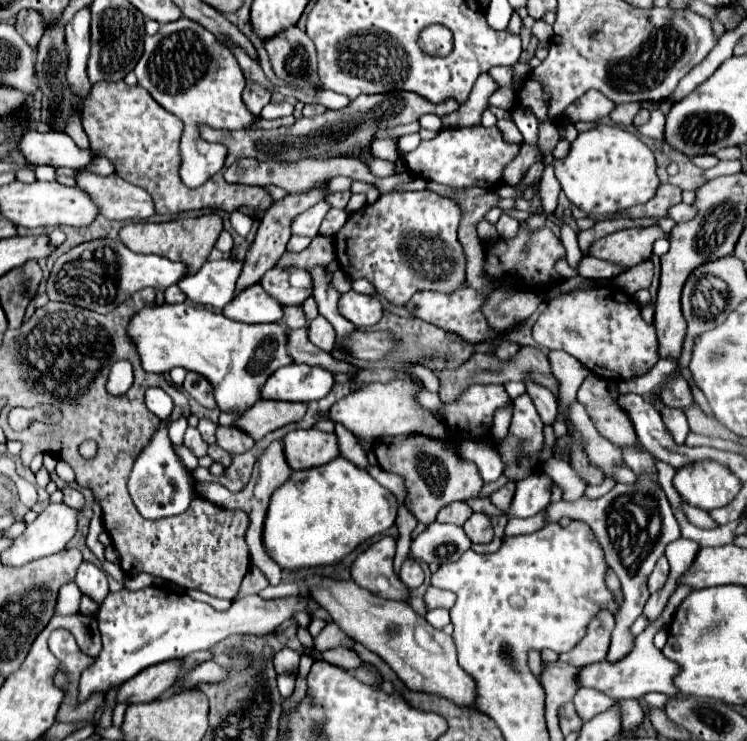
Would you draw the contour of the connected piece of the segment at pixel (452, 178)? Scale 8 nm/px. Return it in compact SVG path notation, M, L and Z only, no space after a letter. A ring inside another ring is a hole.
M470 126L470 128L444 128L432 140L422 140L420 146L406 154L408 170L416 178L426 178L430 182L446 184L456 190L460 188L486 188L494 190L494 184L502 182L504 168L518 156L520 146L512 142L504 142L498 126Z

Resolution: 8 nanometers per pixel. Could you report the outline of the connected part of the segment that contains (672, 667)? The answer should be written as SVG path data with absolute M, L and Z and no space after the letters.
M684 584L684 586L678 586L678 588L674 590L674 594L670 596L670 600L668 600L668 604L666 604L666 608L664 608L664 614L660 614L654 622L648 624L648 628L646 628L640 636L636 636L636 646L632 648L632 654L628 654L628 658L622 658L620 662L614 662L614 664L610 664L610 662L604 660L604 662L600 662L600 664L596 664L596 666L586 666L586 668L582 668L582 670L580 670L580 682L582 682L582 686L596 688L596 690L600 690L600 692L604 692L604 694L608 694L608 696L612 696L612 698L618 698L618 700L622 700L622 698L640 698L640 696L644 696L644 694L648 694L648 692L662 692L662 694L666 694L666 696L678 696L680 692L678 692L678 688L674 686L674 678L676 678L678 672L680 672L680 664L668 660L668 658L662 654L662 650L658 650L658 648L654 646L652 640L654 640L654 634L656 634L664 624L668 624L668 622L672 620L676 608L682 604L682 600L684 600L688 594L692 594L692 588L686 586L686 584Z

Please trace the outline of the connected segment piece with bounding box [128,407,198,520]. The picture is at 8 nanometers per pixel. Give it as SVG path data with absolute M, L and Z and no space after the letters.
M175 407L169 420L162 420L148 444L142 448L140 456L134 460L130 478L128 478L128 492L138 508L138 512L148 520L158 520L174 514L182 514L192 498L192 492L198 496L196 488L190 486L192 472L178 462L176 454L172 452L172 442L168 436L168 424L182 416L182 408Z

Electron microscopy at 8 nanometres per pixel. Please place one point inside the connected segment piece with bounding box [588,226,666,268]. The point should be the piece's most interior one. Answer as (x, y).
(630, 247)

